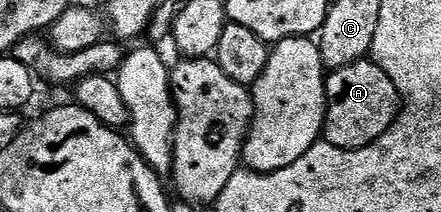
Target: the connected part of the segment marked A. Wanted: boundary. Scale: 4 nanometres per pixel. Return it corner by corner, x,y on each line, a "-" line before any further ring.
371,59
355,61
341,69
331,70
327,74
326,80
328,82
328,110
322,137
337,151
351,151
366,147
370,143
374,143
396,122
396,116
400,114
402,108
400,92
394,87
390,75
386,75
386,71
382,71
382,67
378,67
375,61

